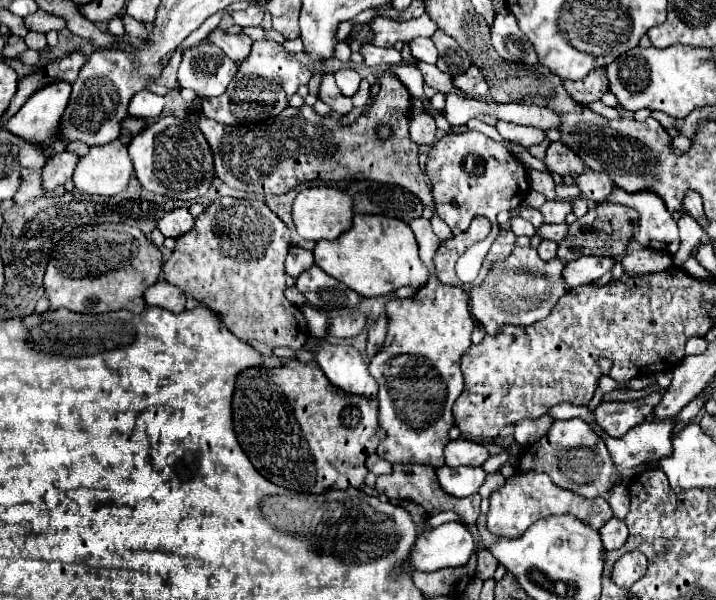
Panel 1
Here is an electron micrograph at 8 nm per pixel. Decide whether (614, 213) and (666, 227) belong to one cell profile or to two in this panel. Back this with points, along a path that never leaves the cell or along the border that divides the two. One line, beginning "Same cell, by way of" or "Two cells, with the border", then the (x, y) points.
Two cells, with the border (605, 202), (623, 204), (624, 206), (632, 207), (633, 209), (636, 209), (639, 212), (640, 227), (639, 230), (634, 234), (633, 239)

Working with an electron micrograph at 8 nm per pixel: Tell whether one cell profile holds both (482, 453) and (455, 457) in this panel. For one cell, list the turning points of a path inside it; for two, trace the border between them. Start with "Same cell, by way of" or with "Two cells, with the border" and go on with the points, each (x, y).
Same cell, by way of (463, 452)

